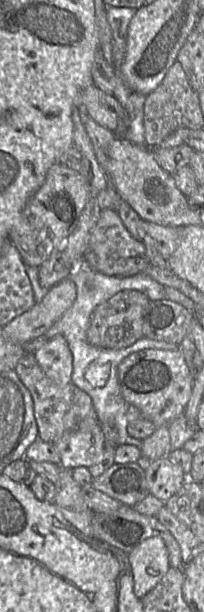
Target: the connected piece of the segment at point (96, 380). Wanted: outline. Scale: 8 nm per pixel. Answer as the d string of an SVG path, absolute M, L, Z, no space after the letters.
M71 269L68 276L75 284L76 297L72 305L65 311L61 318L42 336L22 345L25 353L34 353L45 342L56 335L62 335L66 339L73 356L73 372L71 382L86 392L92 399L94 409L99 422L115 425L117 429L117 443L140 446L141 441L128 433L128 425L137 419L144 418L135 406L127 403L119 394L117 368L121 361L131 353L144 349L180 350L178 344L166 343L142 337L134 344L123 349L105 349L91 345L87 339L87 330L90 324L90 316L94 308L108 300L114 294L123 290L137 290L144 293L151 301L166 298L165 287L152 279L144 272L131 276L109 276L96 270Z

